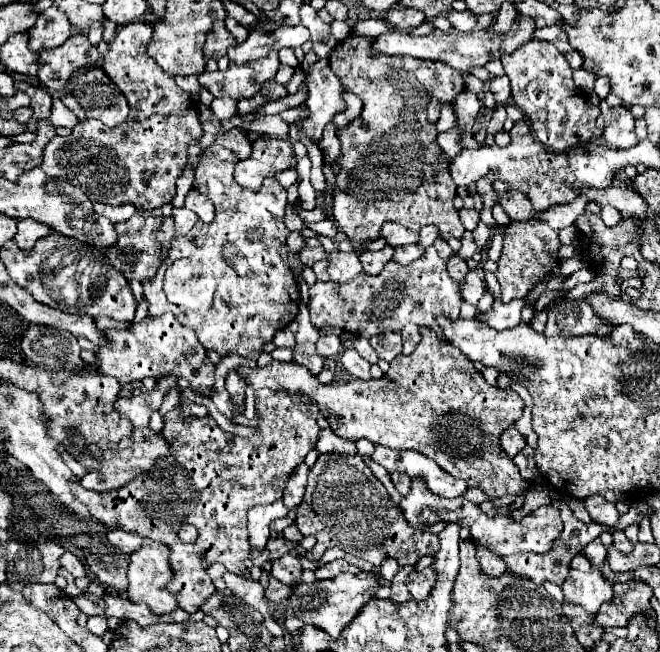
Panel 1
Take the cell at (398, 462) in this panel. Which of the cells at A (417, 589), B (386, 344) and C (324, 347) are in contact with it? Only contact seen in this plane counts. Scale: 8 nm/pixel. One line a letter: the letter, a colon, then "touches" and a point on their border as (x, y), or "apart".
A: apart
B: apart
C: apart

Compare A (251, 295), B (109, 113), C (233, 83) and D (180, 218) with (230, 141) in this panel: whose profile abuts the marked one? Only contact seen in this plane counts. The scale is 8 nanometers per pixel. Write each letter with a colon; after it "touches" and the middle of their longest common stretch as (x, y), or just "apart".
A: touches (228, 148)
B: apart
C: apart
D: apart

